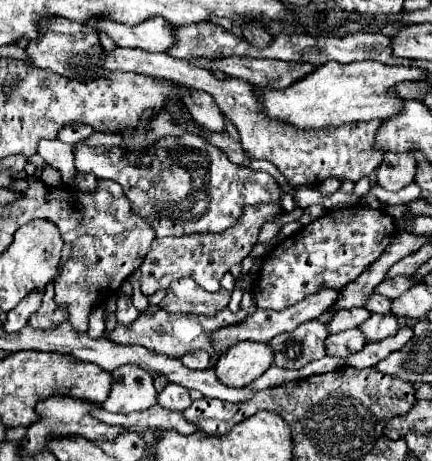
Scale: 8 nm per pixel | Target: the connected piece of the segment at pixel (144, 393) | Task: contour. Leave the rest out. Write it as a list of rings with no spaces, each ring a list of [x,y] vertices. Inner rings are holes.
[[[120,366],[112,372],[112,390],[102,402],[102,408],[108,412],[120,412],[120,414],[132,414],[140,410],[148,410],[156,404],[156,390],[152,376],[134,366]]]

